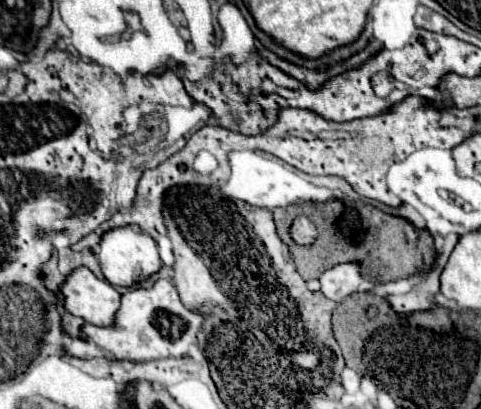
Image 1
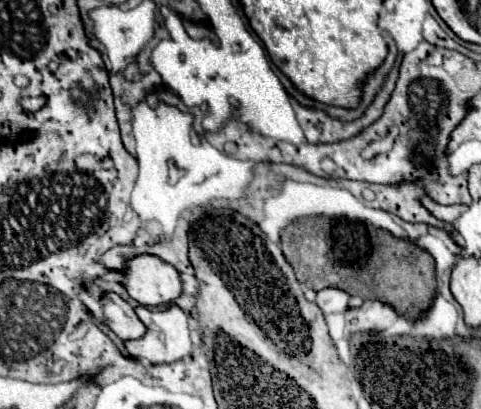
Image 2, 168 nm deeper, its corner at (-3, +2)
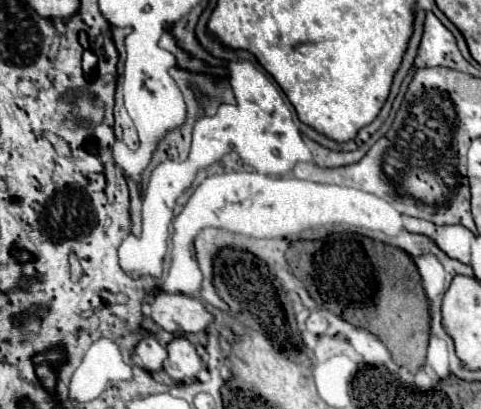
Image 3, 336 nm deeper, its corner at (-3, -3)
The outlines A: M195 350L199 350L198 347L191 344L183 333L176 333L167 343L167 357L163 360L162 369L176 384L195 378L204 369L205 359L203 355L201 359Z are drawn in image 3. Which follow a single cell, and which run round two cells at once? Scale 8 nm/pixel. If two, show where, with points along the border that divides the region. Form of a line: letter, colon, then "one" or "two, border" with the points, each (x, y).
A: one

